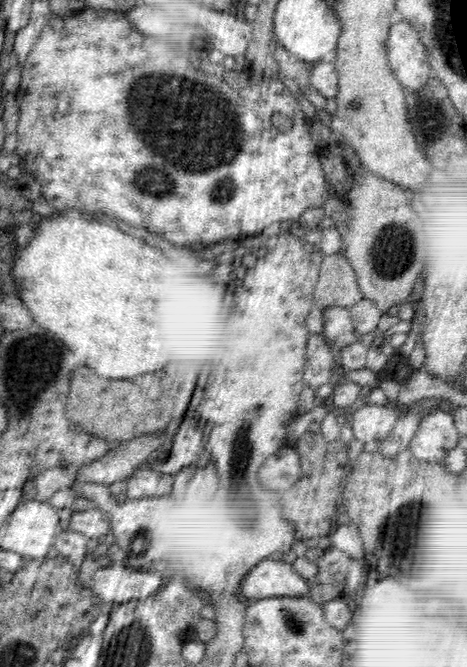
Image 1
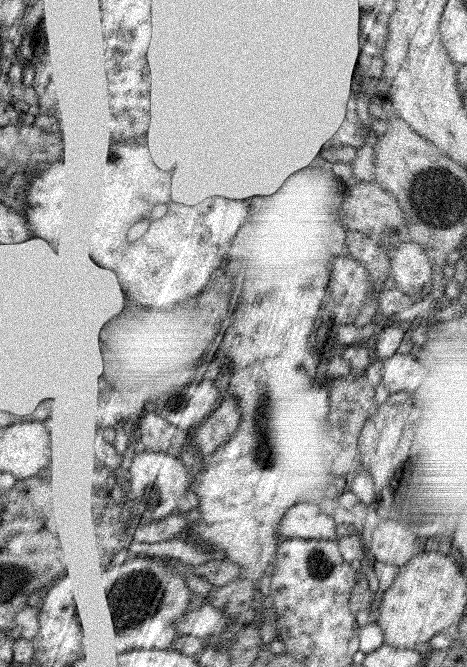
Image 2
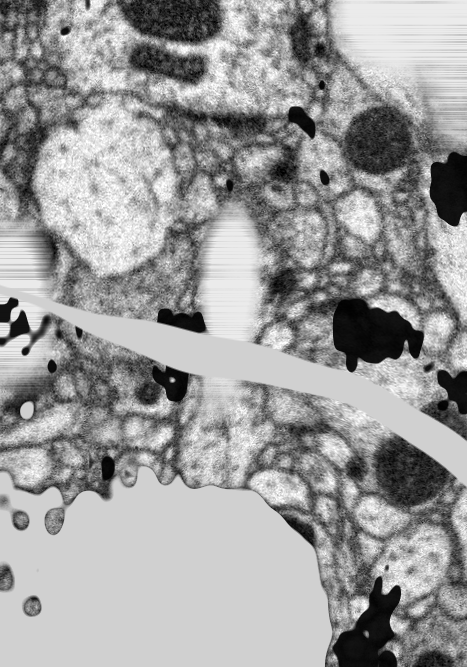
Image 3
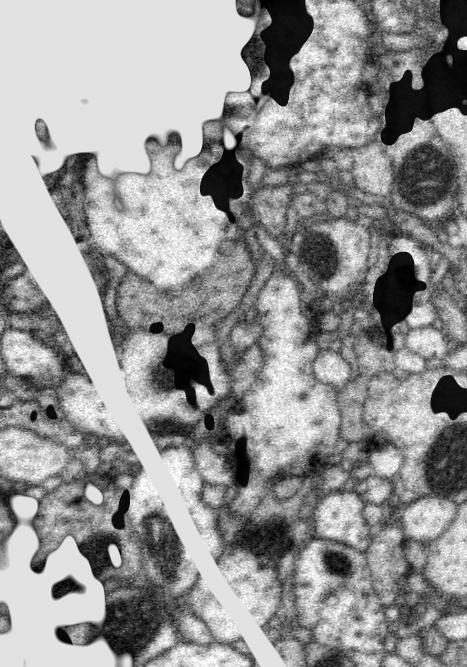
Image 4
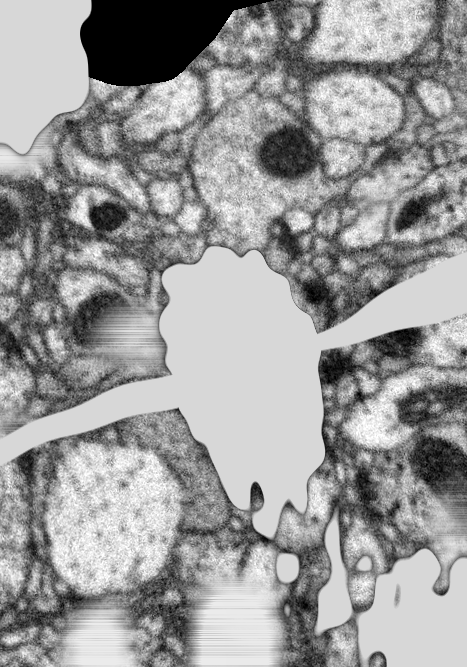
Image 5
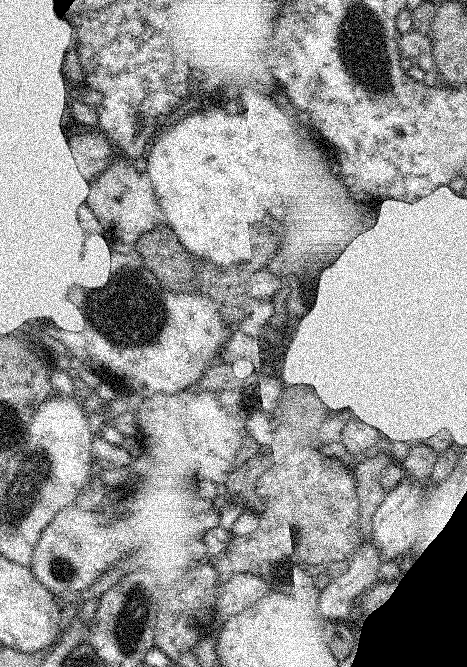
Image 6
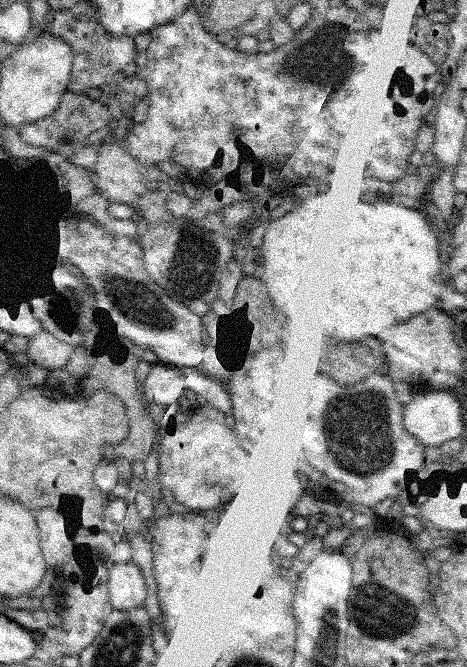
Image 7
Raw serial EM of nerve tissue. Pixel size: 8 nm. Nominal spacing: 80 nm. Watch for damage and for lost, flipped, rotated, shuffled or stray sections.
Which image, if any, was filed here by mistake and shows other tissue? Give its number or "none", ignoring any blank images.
none

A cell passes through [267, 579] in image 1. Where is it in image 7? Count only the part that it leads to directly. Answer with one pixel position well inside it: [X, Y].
[127, 589]

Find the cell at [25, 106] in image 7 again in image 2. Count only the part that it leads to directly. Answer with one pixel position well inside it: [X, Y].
[460, 33]

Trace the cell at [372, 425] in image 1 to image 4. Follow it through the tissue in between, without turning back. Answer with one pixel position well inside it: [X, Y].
[430, 343]

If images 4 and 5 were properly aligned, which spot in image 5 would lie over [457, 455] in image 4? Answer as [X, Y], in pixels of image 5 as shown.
[281, 154]

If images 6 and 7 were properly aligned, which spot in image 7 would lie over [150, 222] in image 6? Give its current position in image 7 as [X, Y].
[394, 351]

